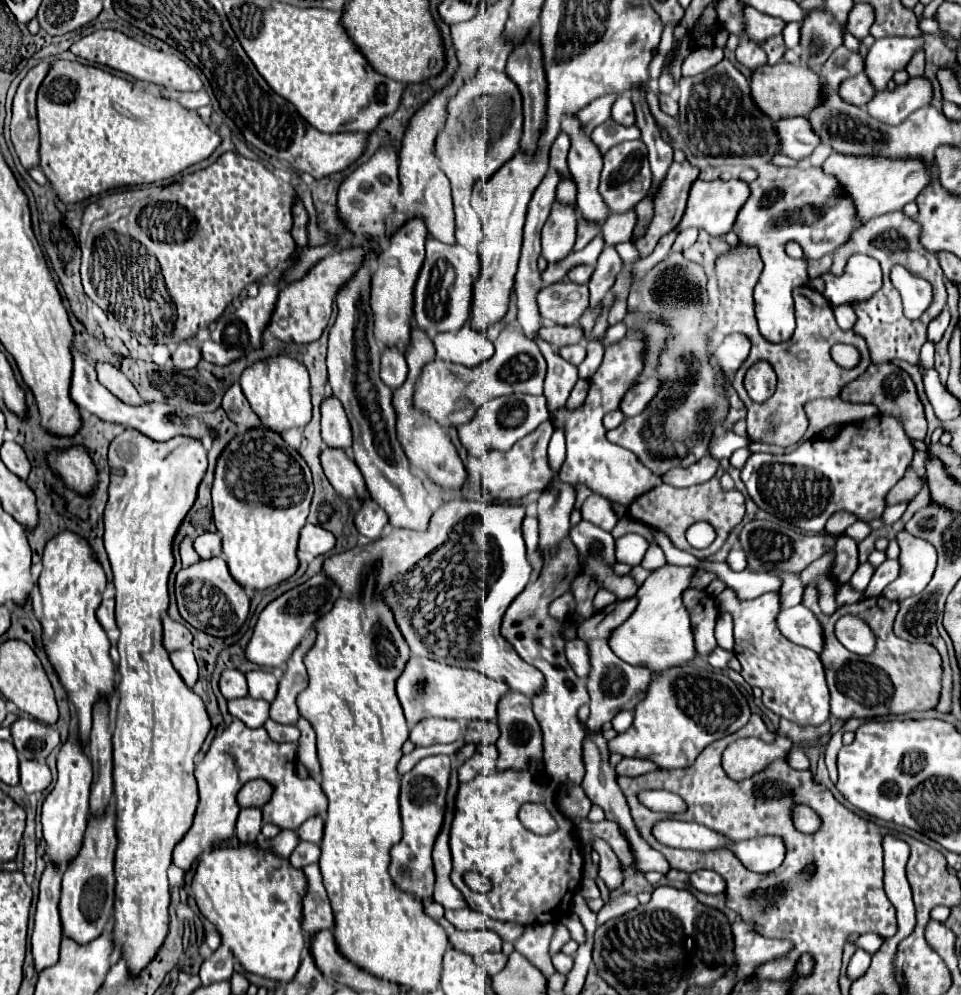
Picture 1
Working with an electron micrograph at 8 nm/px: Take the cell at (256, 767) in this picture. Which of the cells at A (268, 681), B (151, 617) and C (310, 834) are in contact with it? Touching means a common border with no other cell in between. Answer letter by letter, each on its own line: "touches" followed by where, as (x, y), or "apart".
A: apart
B: touches (194, 812)
C: touches (308, 818)

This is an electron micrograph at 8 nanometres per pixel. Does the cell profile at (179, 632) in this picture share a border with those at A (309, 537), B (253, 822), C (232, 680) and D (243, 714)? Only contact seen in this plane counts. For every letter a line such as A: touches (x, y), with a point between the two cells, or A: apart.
A: apart
B: apart
C: apart
D: apart

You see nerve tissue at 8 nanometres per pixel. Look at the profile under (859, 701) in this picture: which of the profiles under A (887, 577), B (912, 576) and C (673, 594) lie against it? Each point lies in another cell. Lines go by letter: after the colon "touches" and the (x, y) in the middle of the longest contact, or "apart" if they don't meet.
A: touches (873, 597)
B: touches (889, 599)
C: apart

